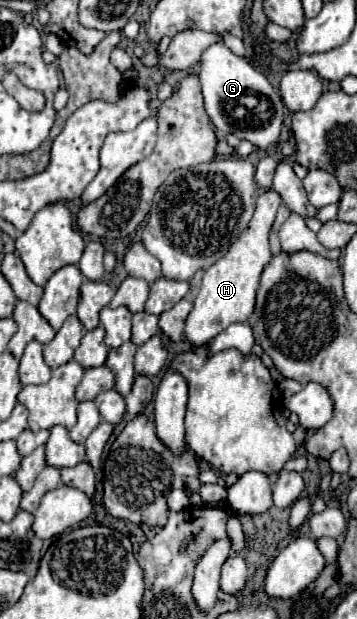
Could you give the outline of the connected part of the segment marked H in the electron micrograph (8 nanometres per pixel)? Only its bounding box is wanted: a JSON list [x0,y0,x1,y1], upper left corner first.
[184,190,282,346]

